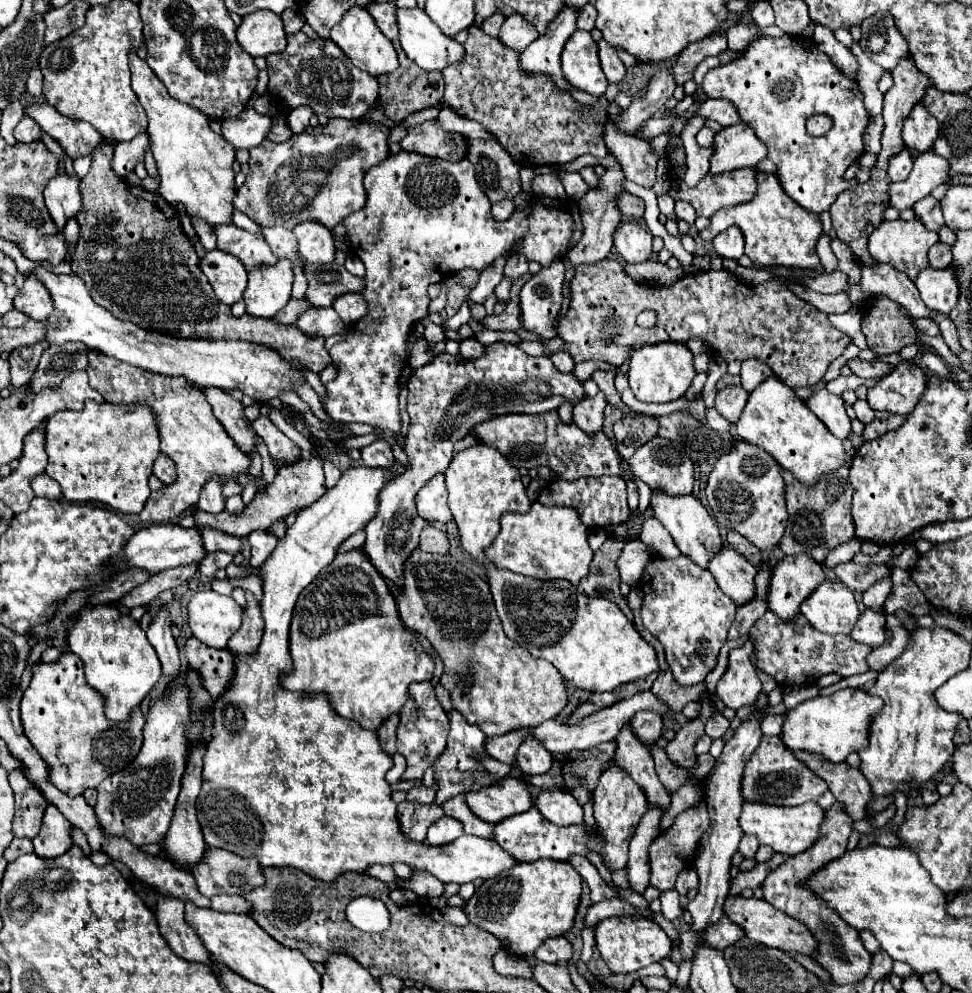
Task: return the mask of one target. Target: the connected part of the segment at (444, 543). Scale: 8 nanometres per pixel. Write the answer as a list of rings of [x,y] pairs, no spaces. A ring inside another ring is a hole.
[[[425,525],[425,529],[421,531],[421,545],[419,545],[421,551],[427,551],[427,553],[441,553],[441,555],[447,555],[449,553],[449,541],[447,541],[447,535],[431,525]]]

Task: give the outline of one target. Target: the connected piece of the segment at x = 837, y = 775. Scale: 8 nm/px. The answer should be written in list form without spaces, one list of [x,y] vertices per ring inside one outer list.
[[[795,755],[801,763],[809,765],[819,777],[823,777],[829,785],[829,791],[835,795],[839,803],[845,803],[845,811],[859,821],[867,819],[867,805],[873,799],[873,791],[865,775],[847,763],[821,763],[821,759],[813,759],[813,755]]]

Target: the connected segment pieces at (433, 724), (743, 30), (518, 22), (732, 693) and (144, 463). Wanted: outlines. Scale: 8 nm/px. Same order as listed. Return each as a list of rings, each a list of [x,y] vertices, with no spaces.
[[[429,681],[409,685],[409,701],[401,709],[401,723],[397,727],[397,751],[407,759],[407,771],[403,773],[403,781],[423,777],[425,769],[431,767],[445,749],[447,733],[449,733],[449,719],[435,697],[433,685]]]
[[[731,27],[727,31],[727,39],[729,39],[729,49],[731,51],[741,51],[749,45],[749,41],[759,33],[759,27]]]
[[[517,13],[509,15],[509,17],[503,21],[497,39],[499,39],[505,47],[521,53],[521,51],[525,49],[525,19],[521,19],[521,15],[517,15]]]
[[[750,640],[737,651],[731,651],[729,667],[717,683],[717,697],[733,711],[755,703],[757,695],[761,693],[761,681],[749,661],[753,651],[753,641]]]
[[[87,401],[81,411],[59,411],[45,421],[45,453],[49,463],[45,473],[61,485],[61,493],[71,503],[99,501],[117,513],[141,513],[151,489],[147,479],[159,455],[157,421],[149,407],[111,405]]]

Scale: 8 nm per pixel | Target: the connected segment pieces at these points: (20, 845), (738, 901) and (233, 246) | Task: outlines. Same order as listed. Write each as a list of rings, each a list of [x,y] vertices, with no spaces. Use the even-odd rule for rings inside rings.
[[[15,837],[13,843],[5,849],[5,859],[7,861],[15,861],[19,855],[25,855],[25,853],[31,853],[33,851],[33,843],[31,839],[25,839],[25,837]]]
[[[729,897],[725,901],[725,915],[729,915],[729,919],[733,919],[733,923],[741,923],[741,927],[745,927],[745,935],[749,939],[757,939],[757,943],[765,943],[767,947],[775,947],[781,951],[801,953],[807,957],[817,955],[819,943],[813,937],[813,933],[809,931],[809,927],[805,927],[801,921],[789,917],[787,913],[781,913],[779,909],[775,909],[771,903],[767,903],[763,899]]]
[[[227,223],[217,225],[215,233],[217,233],[217,249],[235,255],[247,271],[251,271],[255,265],[277,261],[277,257],[269,251],[269,245],[265,243],[265,239],[261,239],[261,235],[243,231]]]

